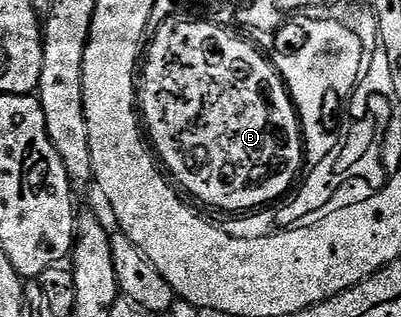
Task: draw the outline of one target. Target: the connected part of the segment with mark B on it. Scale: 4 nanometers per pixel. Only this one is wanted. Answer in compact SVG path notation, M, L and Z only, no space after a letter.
M173 21L166 22L158 31L157 29L153 31L148 42L148 49L144 54L144 69L140 74L140 114L144 119L149 141L161 165L187 195L190 193L192 197L199 198L200 201L207 202L218 210L254 212L259 208L270 206L271 203L277 202L280 192L286 190L286 182L294 178L294 170L298 170L298 130L294 130L294 104L291 102L291 96L286 89L286 83L282 80L282 75L274 69L269 57L253 41L245 42L240 35L233 34L232 31L225 30L214 22Z

